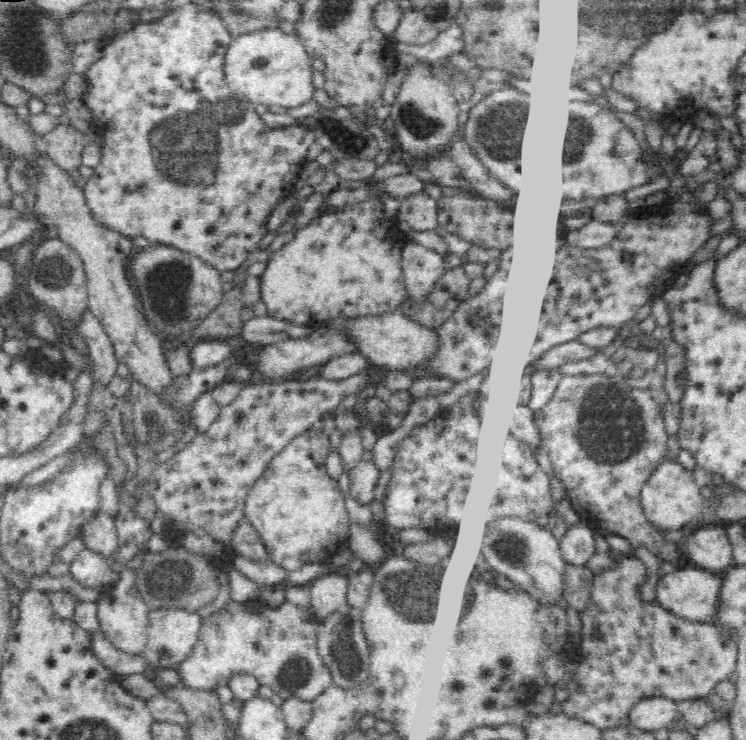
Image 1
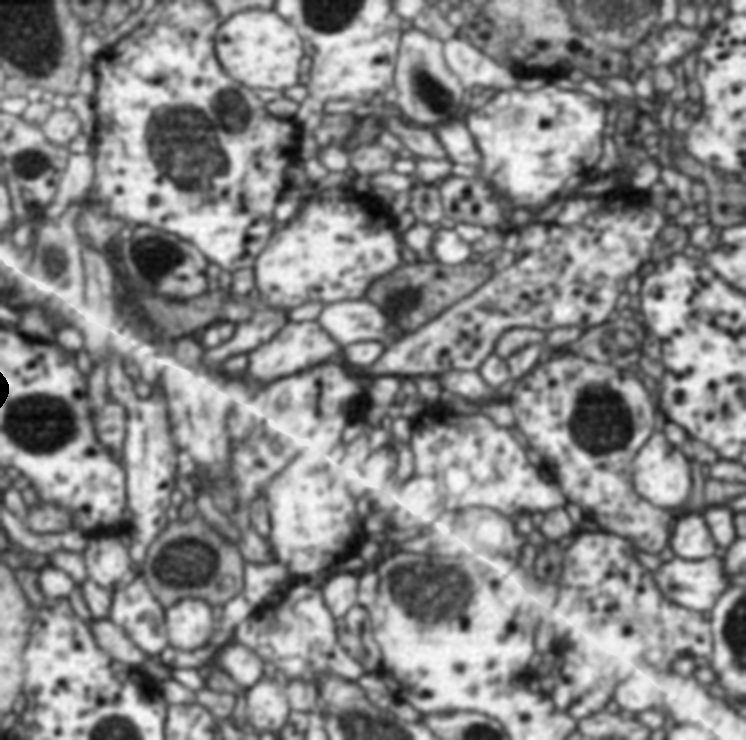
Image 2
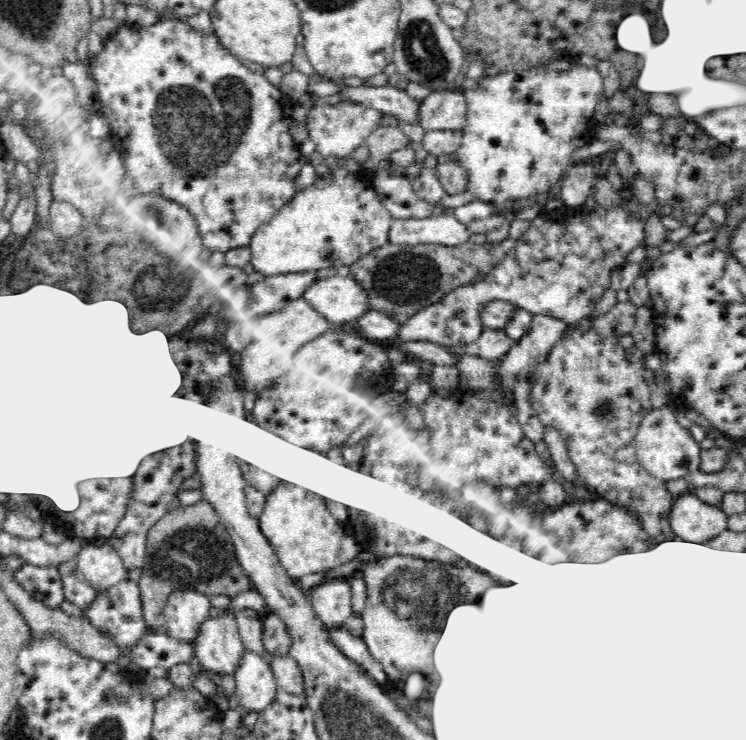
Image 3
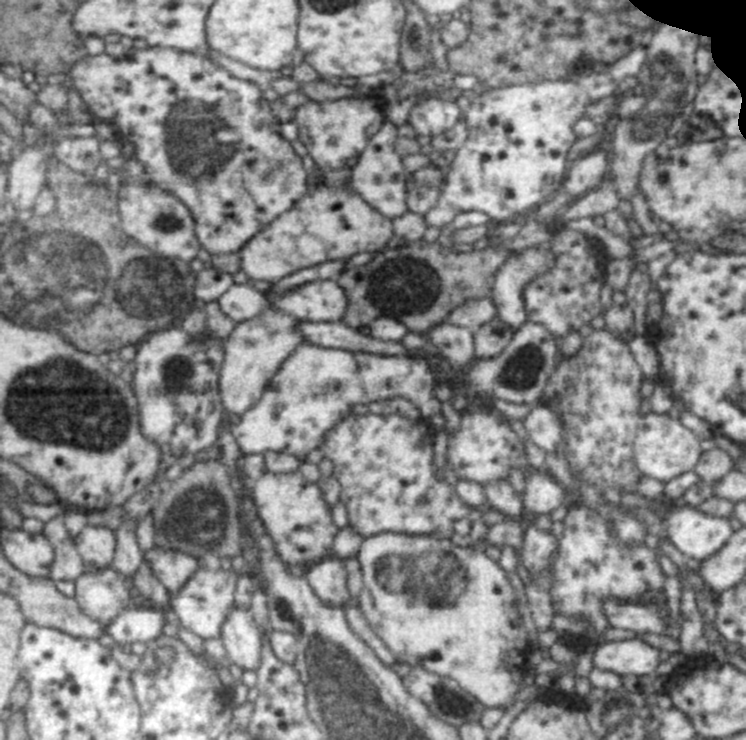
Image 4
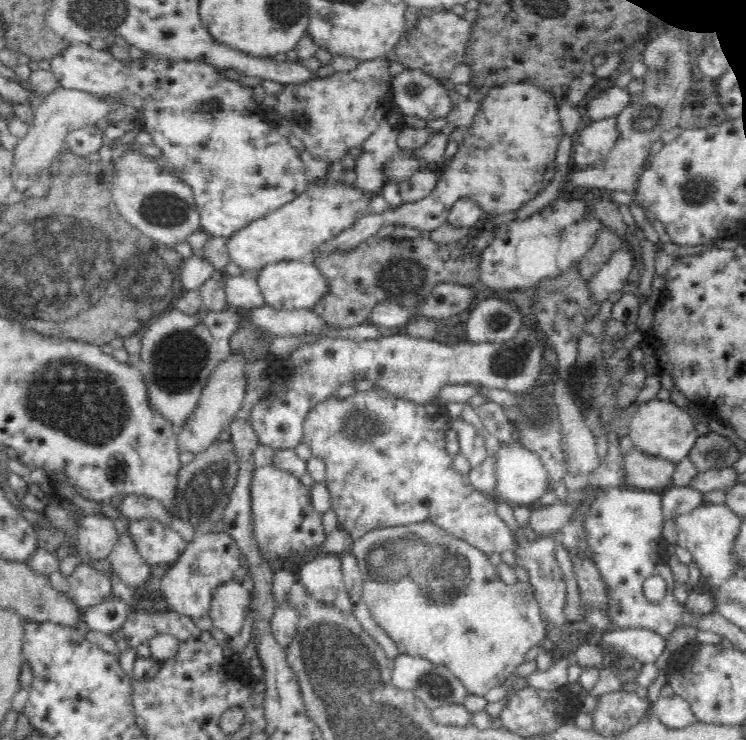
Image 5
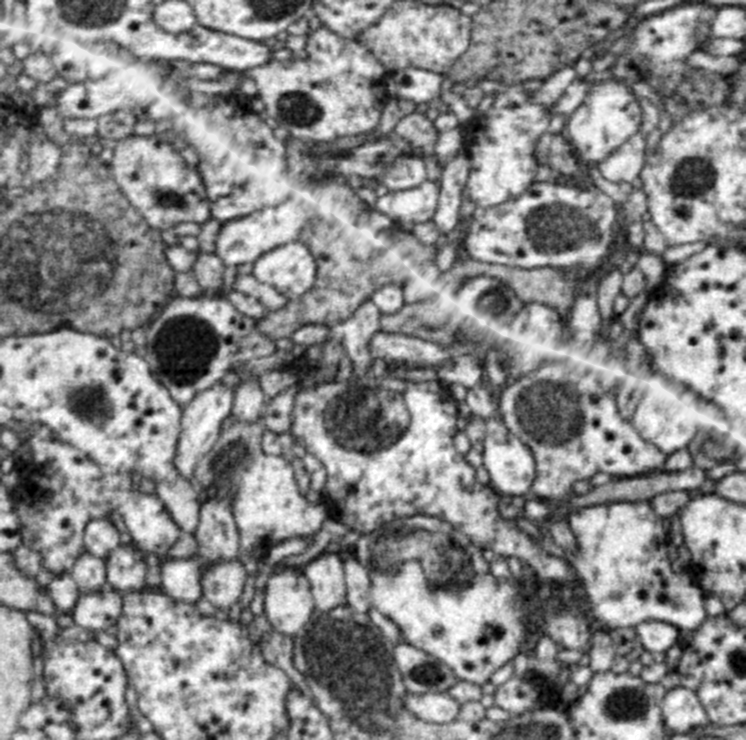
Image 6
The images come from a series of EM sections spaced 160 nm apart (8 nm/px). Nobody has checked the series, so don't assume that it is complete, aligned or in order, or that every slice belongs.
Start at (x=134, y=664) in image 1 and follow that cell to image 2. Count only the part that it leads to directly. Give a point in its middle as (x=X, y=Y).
(x=111, y=637)

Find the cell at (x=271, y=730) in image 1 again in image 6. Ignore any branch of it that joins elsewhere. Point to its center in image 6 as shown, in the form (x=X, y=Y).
(x=223, y=585)

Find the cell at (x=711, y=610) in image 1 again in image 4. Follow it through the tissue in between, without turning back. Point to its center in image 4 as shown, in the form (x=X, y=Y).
(x=729, y=567)

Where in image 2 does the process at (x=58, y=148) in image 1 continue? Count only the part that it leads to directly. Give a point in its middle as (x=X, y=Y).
(x=63, y=126)

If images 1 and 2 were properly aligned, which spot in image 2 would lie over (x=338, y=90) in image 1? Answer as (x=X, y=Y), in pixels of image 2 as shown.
(x=341, y=88)

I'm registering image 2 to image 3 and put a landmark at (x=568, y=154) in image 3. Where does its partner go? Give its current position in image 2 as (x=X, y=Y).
(x=564, y=165)

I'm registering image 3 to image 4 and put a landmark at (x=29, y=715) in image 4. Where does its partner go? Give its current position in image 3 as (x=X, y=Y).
(x=31, y=728)

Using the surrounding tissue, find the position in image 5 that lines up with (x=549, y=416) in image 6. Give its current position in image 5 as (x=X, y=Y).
(x=543, y=413)

